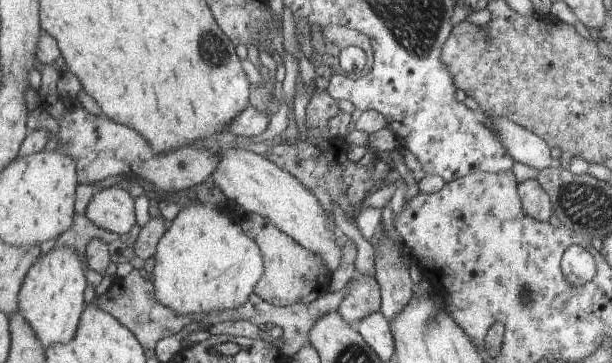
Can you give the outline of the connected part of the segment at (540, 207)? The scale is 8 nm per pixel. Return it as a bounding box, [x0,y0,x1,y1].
[518,179,554,222]

